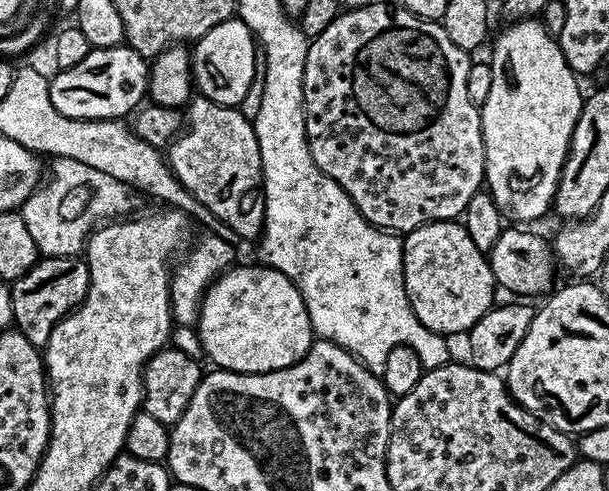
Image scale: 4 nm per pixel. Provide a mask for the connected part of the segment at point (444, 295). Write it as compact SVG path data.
M458 221L445 223L425 223L415 231L405 232L402 239L402 268L404 269L404 285L410 298L416 317L428 329L437 335L451 337L469 332L470 328L495 306L494 291L496 284L490 268L489 258L468 237L465 227Z

